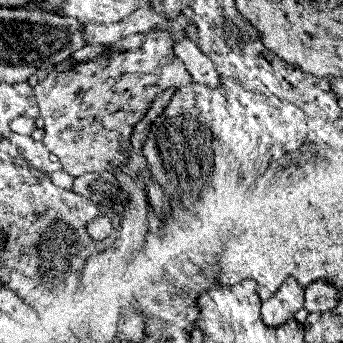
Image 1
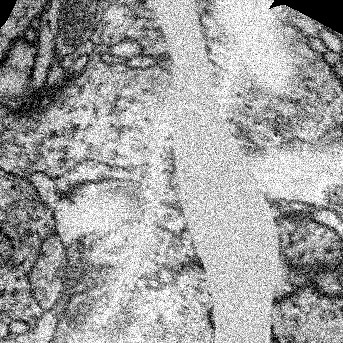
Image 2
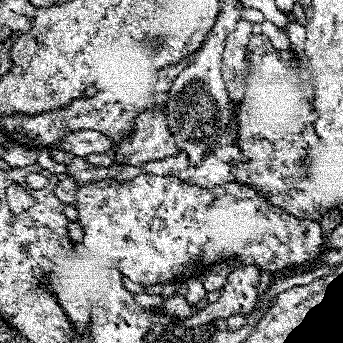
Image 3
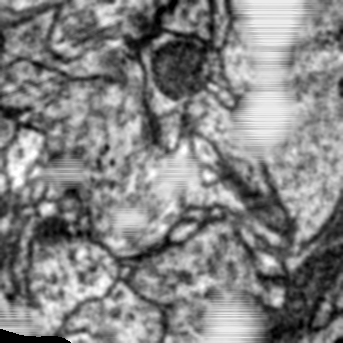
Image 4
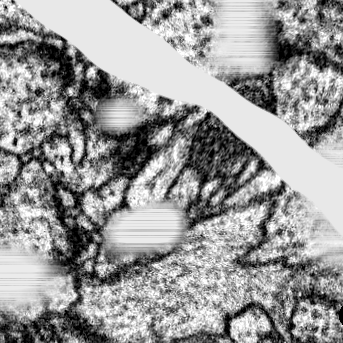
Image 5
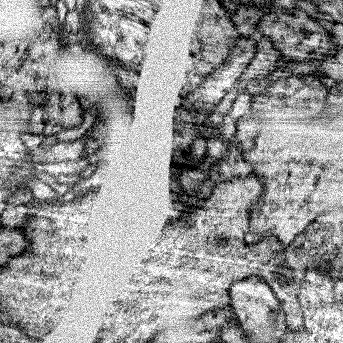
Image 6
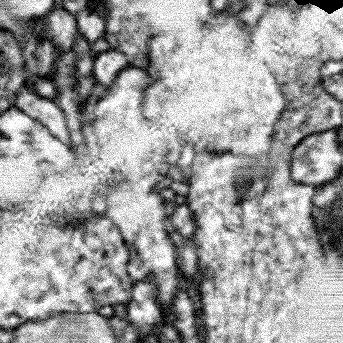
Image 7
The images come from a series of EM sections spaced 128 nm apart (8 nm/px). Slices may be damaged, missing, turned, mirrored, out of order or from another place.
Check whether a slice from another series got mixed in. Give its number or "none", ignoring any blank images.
none

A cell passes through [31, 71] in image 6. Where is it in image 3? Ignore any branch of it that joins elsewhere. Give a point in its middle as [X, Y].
[123, 328]

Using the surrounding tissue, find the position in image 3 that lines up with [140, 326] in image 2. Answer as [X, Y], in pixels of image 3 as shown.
[118, 38]

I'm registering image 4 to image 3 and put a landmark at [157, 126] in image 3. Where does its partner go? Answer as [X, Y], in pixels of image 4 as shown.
[191, 106]

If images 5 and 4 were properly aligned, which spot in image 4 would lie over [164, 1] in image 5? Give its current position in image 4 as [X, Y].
[57, 128]

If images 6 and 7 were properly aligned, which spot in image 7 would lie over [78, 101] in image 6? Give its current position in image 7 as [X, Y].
[106, 230]

